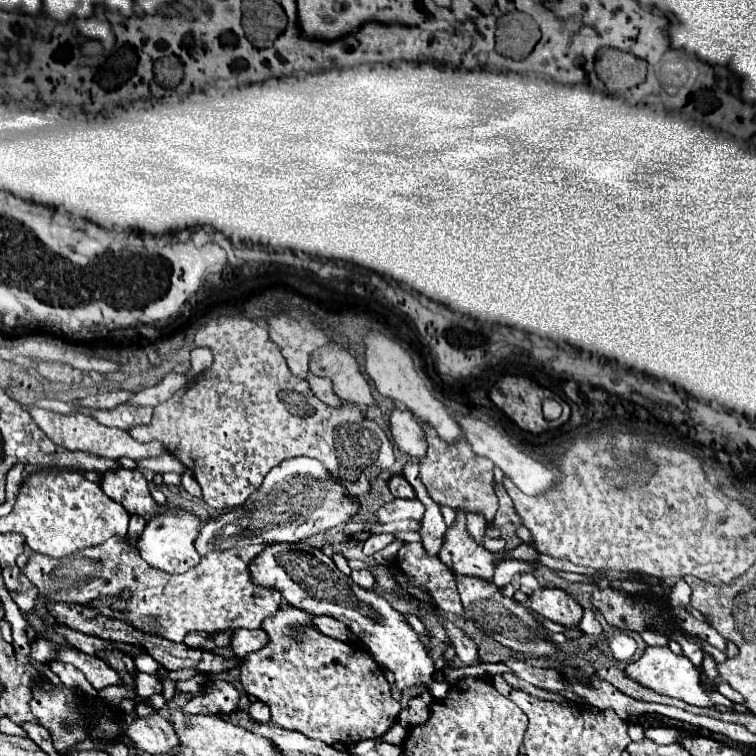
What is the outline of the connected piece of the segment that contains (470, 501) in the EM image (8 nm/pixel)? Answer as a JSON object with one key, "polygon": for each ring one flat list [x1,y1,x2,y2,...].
{"polygon":[[420,423,426,441,428,441,428,451,419,460,419,475,424,487,428,489,430,497,438,505,450,505,456,511,464,513,482,513,488,521,494,519,498,511,498,497,494,493,494,475,492,469,494,465,486,457,478,457,466,441,454,441,454,445,442,441,438,433,434,433,432,425]]}

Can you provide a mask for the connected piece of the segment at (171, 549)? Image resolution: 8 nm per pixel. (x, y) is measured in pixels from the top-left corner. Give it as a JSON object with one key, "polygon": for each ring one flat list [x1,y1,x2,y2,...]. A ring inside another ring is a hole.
{"polygon":[[174,503,164,505,162,511,154,513,148,519,144,533,138,541,140,553,148,561,148,565,152,565,152,567,158,567,158,569,168,571,168,573,186,573,188,569,192,569,194,565,200,563,200,555,194,549,194,541,196,541,202,525,204,525,204,521,198,519,188,509,174,505]]}

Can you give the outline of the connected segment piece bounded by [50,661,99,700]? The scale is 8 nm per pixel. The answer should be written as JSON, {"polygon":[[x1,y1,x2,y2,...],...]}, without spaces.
{"polygon":[[54,661,54,665,50,665,50,669,60,677,60,681,68,689,72,689,72,691,80,689,80,691,84,691,92,699,97,700,99,698,98,691,86,681,86,677,78,669,74,669,74,665,62,665,62,661]]}

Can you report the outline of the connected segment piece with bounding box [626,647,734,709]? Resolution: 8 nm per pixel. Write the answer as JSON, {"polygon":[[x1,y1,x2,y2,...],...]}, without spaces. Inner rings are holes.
{"polygon":[[646,647,642,657,626,667,626,675,632,677,634,681,638,681,640,685,648,687,648,689,654,689,654,691,670,695,670,697,678,697,690,705,696,705,696,707,714,707,714,705,726,705,730,709,734,707,720,693,704,691,704,687,700,683,700,675,698,675,696,667,690,663,690,659,686,659,684,655,672,653,670,647]]}

